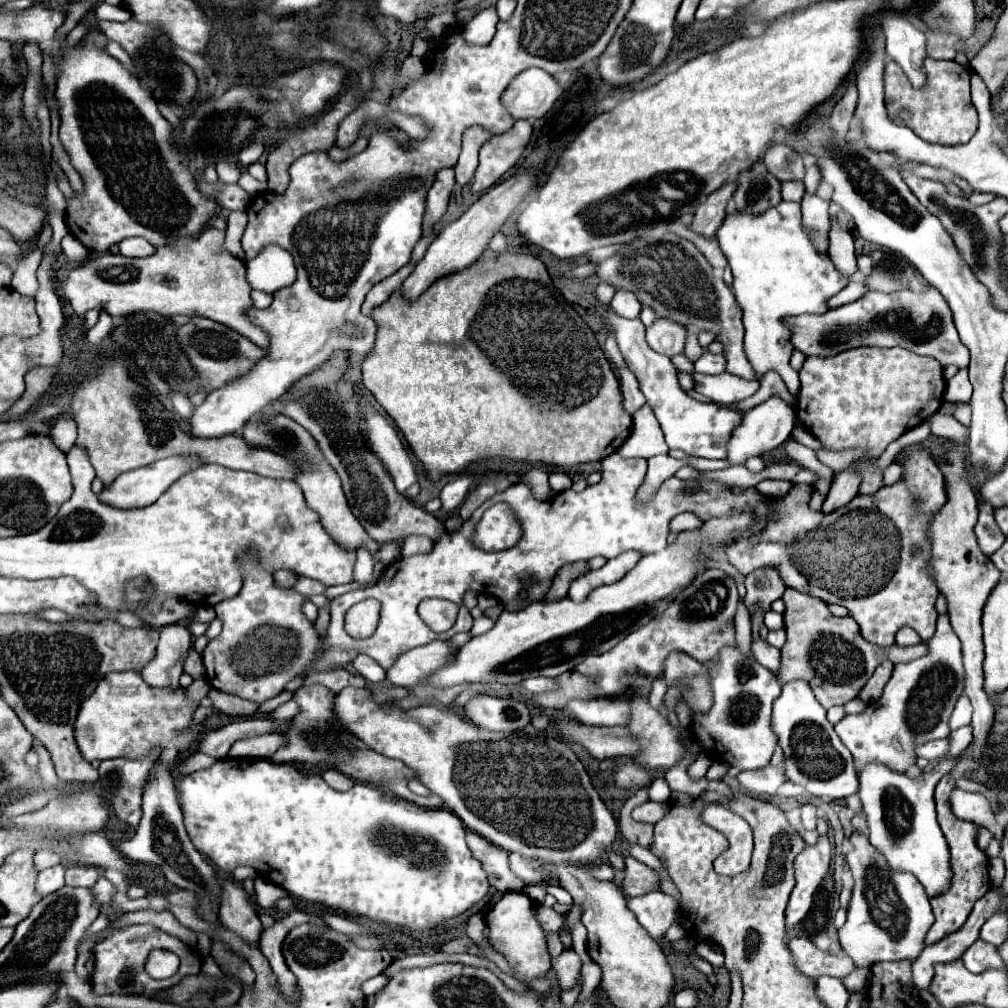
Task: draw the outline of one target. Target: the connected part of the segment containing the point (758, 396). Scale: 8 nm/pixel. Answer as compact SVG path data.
M768 372L768 374L760 380L760 390L758 390L752 398L748 398L748 400L744 400L744 402L738 402L738 404L734 406L734 410L746 412L746 410L754 408L756 404L768 400L770 396L778 396L778 398L782 398L786 404L794 404L794 396L788 392L788 388L784 386L782 378L780 378L776 372Z

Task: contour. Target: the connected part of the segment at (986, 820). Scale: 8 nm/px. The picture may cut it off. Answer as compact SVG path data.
M954 788L950 794L950 806L956 818L985 827L998 840L1003 838L1007 820L1004 814L1001 817L994 815L990 802L983 794Z

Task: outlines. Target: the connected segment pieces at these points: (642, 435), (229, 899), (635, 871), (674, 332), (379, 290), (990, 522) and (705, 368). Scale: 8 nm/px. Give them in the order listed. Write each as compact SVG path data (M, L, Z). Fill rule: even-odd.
M648 404L634 414L634 430L624 446L618 450L618 454L624 458L650 458L668 454L664 434Z
M224 882L222 888L224 904L220 906L220 922L228 926L228 930L236 930L236 934L240 934L242 938L248 938L248 942L252 942L252 946L258 948L264 926L258 920L252 902L246 898L244 888L240 888L234 882Z
M626 858L626 870L624 870L624 882L622 892L630 896L640 896L642 892L660 890L660 876L646 864L638 862L636 858Z
M656 320L650 328L646 328L648 346L664 356L682 354L684 340L686 340L686 328L670 320Z
M406 264L404 268L400 268L400 270L394 272L392 276L380 280L380 282L366 294L366 300L364 300L364 304L362 304L362 314L370 316L370 312L372 312L374 306L378 306L378 304L382 304L384 300L388 300L390 294L392 294L392 292L404 282L404 278L412 272L412 268L414 268L414 264Z
M980 502L980 516L978 516L974 532L976 532L976 538L978 538L982 552L986 556L992 556L1006 540L1004 534L1000 532L1000 528L996 526L994 508L988 506L986 502Z
M704 354L700 360L694 362L694 370L704 374L722 374L724 372L724 356L722 354Z

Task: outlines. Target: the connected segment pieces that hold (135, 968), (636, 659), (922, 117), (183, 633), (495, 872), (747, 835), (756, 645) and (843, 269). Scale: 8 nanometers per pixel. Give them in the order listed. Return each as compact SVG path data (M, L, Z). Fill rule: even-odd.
M148 924L128 926L128 928L114 932L108 938L104 938L102 942L98 942L98 946L96 946L96 970L92 976L92 986L94 986L96 994L142 994L142 996L146 996L150 992L164 990L164 988L178 984L188 974L198 974L200 964L202 964L202 958L196 954L196 950L186 946L180 938L170 936L170 934L166 934L154 926L148 926ZM152 948L166 948L166 950L172 950L174 954L178 954L180 970L172 978L154 980L146 974L144 962L146 962Z
M708 568L666 608L664 614L656 616L640 630L628 634L612 650L604 654L588 656L574 670L586 676L598 676L602 694L612 696L630 682L630 674L634 672L638 674L642 672L644 676L652 676L652 678L662 676L664 660L672 650L682 650L692 658L696 658L698 662L716 660L720 648L728 644L736 644L734 626L732 626L736 604L738 604L738 592L734 580L718 568Z
M924 60L928 82L924 88L914 90L906 74L896 66L896 62L886 64L884 72L884 102L890 118L902 126L914 130L926 142L936 144L964 144L978 130L978 114L970 100L970 72L958 62L946 60Z
M170 624L164 626L160 630L160 642L158 642L158 650L156 656L152 658L152 662L142 670L142 678L150 684L150 686L172 686L178 688L178 678L182 676L182 664L184 658L188 656L188 650L192 648L192 634L188 630L188 626L184 624Z
M468 832L468 846L472 854L484 864L484 870L488 872L488 880L494 888L500 892L518 892L522 890L522 882L512 874L508 866L508 852L490 844L486 838L482 838L476 832Z
M718 804L706 806L702 820L724 832L730 842L730 848L714 860L714 870L720 876L736 876L742 874L742 870L748 870L752 858L752 830L748 822Z
M754 638L752 640L752 654L756 656L756 660L766 666L768 670L772 672L778 672L778 666L780 666L780 650L770 646L766 640L762 638Z
M832 216L832 230L830 230L830 250L828 256L836 270L844 274L846 278L852 278L858 268L856 268L856 254L854 254L854 238L846 230L842 230Z

